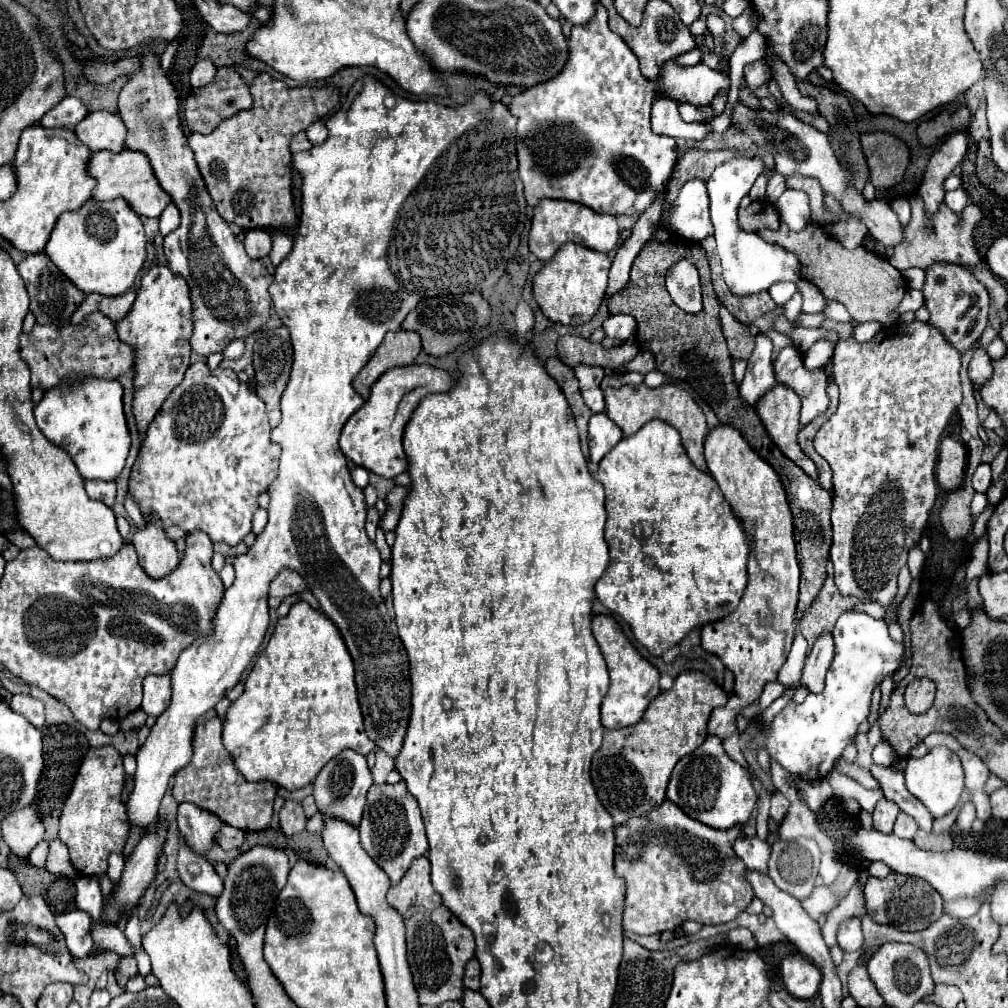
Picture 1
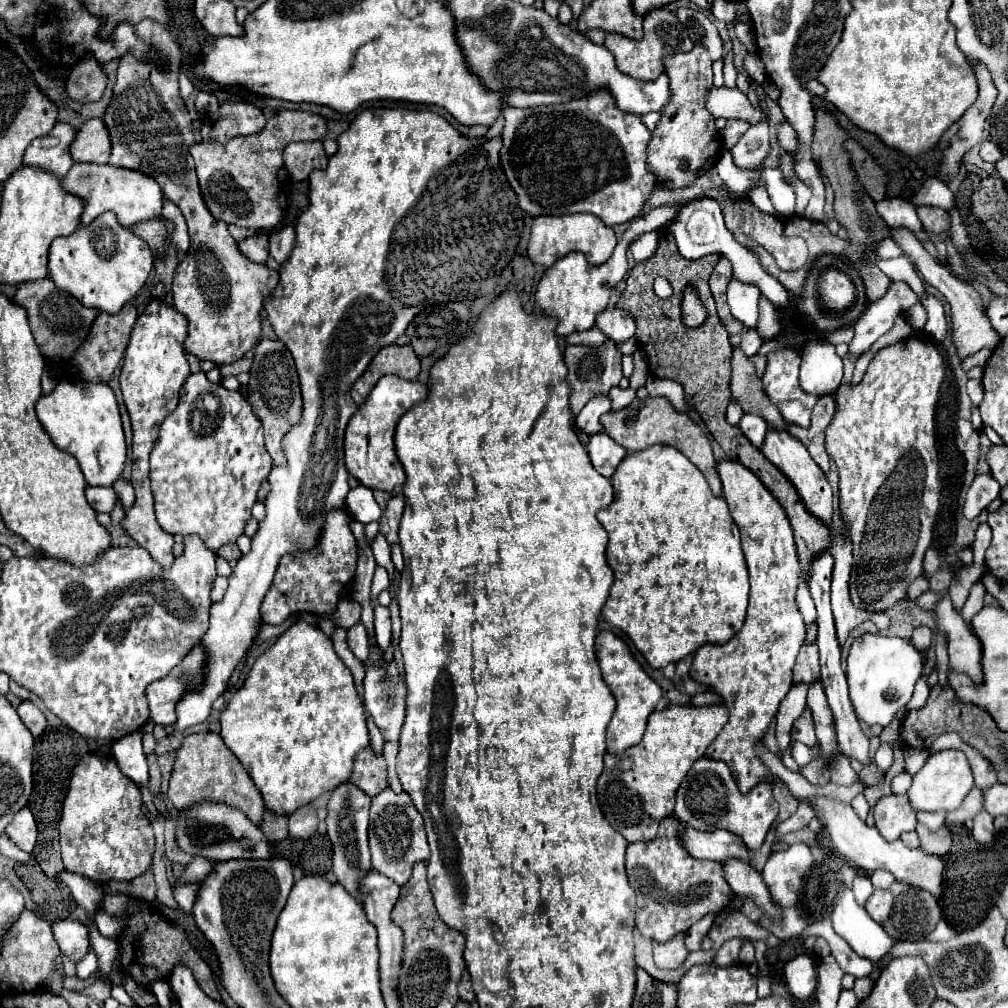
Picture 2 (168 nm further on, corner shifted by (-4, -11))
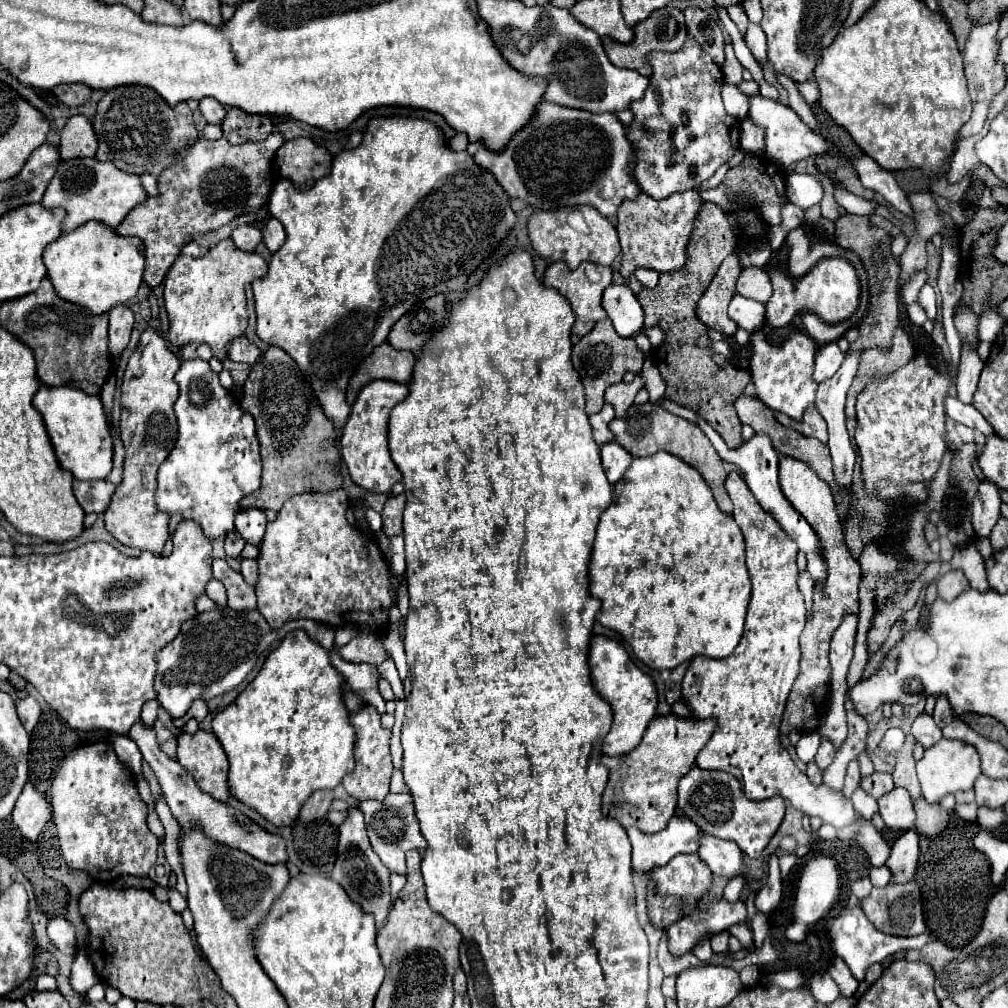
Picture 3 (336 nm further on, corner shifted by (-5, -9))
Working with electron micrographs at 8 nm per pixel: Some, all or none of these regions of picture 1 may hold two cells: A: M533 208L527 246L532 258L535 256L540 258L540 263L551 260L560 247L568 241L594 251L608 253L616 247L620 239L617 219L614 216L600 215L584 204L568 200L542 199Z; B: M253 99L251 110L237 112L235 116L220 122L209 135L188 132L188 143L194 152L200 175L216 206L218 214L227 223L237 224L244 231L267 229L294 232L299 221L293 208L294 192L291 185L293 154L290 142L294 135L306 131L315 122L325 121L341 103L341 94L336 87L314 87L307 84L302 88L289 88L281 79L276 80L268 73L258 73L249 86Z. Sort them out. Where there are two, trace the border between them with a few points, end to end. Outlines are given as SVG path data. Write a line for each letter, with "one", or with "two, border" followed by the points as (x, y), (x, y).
A: one
B: one

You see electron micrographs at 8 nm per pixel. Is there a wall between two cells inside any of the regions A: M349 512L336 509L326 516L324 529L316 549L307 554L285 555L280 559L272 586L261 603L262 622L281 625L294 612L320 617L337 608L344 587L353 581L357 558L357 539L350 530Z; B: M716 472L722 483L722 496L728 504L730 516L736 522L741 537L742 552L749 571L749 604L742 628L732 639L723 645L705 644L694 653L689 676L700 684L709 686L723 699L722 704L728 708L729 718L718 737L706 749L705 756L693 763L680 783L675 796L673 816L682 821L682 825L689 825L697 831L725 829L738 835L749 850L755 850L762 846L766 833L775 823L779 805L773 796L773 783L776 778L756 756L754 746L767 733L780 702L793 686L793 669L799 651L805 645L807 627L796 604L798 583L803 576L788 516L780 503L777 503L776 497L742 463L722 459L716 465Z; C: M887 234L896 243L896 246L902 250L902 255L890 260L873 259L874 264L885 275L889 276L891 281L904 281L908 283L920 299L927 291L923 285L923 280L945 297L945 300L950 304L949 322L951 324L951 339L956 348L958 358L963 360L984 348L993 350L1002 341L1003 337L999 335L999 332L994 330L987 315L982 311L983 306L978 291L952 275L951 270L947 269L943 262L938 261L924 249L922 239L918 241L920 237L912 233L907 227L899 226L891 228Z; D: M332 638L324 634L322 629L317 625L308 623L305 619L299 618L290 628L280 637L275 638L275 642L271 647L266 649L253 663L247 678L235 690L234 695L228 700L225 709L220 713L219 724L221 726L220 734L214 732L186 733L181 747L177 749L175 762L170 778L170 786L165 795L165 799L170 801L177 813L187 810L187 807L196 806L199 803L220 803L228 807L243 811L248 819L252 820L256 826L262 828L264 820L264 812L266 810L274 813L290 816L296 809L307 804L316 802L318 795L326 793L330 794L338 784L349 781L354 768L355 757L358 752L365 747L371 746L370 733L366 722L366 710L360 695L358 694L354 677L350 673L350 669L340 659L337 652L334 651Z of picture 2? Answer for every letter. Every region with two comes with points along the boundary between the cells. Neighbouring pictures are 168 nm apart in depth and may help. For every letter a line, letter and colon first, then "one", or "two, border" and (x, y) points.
A: one
B: two, border (705, 756), (723, 760), (742, 792), (749, 790), (758, 782), (772, 783)
C: two, border (902, 254), (911, 261), (923, 279)
D: two, border (219, 734), (225, 746), (236, 757), (260, 793), (267, 809)

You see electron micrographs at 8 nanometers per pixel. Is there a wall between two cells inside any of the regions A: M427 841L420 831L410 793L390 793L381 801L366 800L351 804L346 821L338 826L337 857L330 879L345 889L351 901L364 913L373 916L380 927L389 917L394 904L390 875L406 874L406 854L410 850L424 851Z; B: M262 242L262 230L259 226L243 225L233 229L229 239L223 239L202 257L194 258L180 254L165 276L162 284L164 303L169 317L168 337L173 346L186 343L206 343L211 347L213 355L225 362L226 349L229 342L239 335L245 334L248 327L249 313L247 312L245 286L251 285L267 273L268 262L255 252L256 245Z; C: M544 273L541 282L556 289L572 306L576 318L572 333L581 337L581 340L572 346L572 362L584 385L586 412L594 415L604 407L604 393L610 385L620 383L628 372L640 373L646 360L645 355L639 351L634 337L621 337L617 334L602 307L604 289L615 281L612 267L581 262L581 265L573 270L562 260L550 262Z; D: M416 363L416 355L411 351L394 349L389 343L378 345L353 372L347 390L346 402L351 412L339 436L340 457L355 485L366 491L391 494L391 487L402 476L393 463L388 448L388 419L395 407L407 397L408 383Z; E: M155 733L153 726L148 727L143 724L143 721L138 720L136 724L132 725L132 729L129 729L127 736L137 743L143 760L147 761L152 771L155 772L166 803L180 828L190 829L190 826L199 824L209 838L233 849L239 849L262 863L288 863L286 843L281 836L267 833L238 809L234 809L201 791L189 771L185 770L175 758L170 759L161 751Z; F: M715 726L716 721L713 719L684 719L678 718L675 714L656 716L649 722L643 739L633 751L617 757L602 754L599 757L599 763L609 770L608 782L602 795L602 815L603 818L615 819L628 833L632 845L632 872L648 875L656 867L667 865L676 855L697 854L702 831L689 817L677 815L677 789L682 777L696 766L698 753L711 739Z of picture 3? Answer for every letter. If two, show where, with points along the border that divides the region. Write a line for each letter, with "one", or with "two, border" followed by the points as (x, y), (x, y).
A: two, border (354, 805), (359, 809), (363, 817), (370, 847), (392, 872)
B: two, border (230, 237), (232, 242), (239, 248), (254, 252)
C: two, border (606, 318), (601, 319), (589, 332), (581, 337)
D: two, border (407, 385), (388, 379), (373, 379), (356, 395), (351, 406)
E: one
F: two, border (676, 815), (662, 829), (656, 832), (645, 832), (633, 826), (626, 830)

